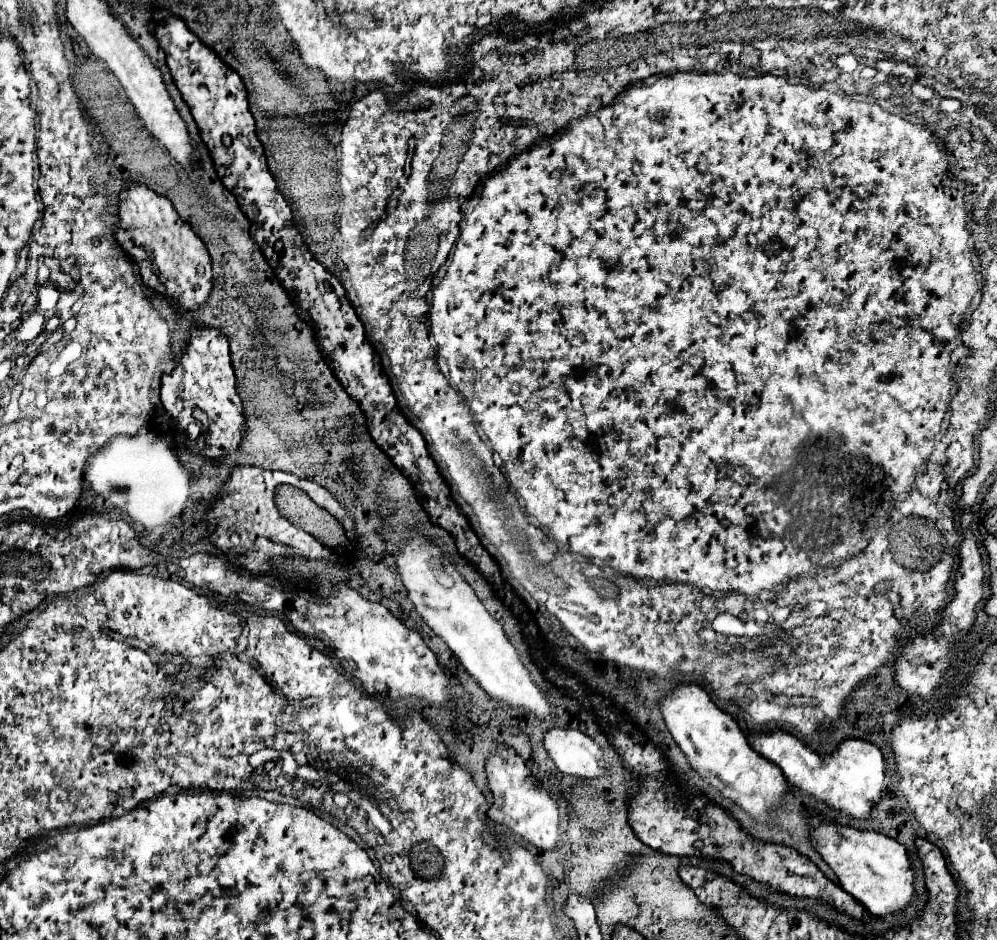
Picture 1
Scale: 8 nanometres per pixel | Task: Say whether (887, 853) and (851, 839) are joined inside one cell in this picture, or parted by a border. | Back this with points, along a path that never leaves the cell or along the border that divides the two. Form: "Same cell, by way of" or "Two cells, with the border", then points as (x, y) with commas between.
Same cell, by way of (869, 841)

